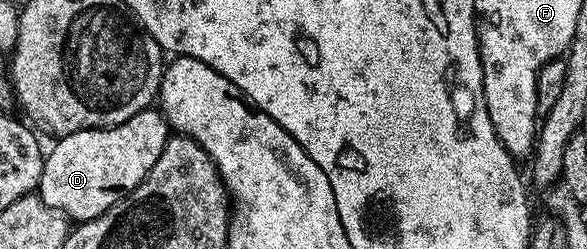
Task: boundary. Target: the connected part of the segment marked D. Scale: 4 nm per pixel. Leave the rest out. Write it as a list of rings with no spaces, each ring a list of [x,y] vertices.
[[[148,108],[116,126],[82,130],[60,138],[52,150],[46,151],[37,187],[39,199],[49,208],[60,210],[72,223],[93,220],[143,183],[149,168],[157,164],[168,137],[169,127],[162,113]]]

